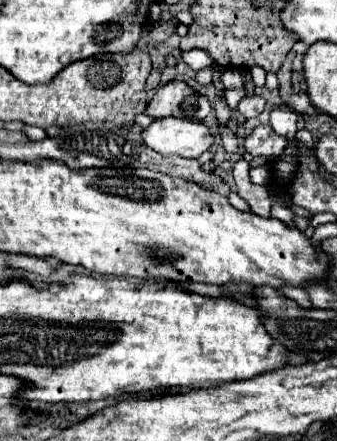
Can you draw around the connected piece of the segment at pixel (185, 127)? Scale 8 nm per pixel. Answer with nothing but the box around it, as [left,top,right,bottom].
[142,119,212,159]

